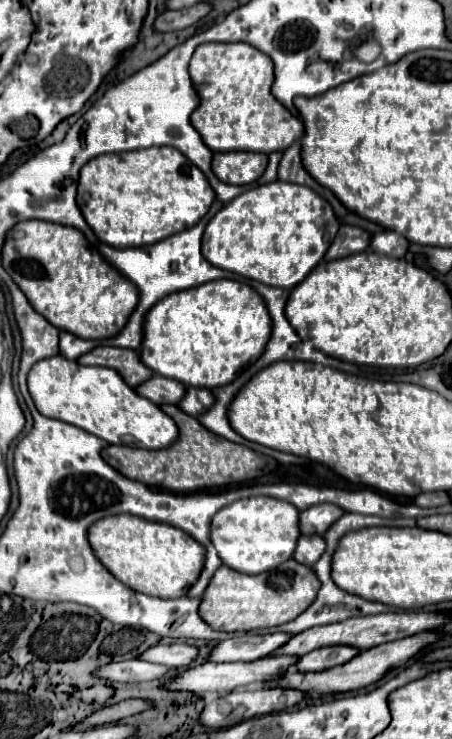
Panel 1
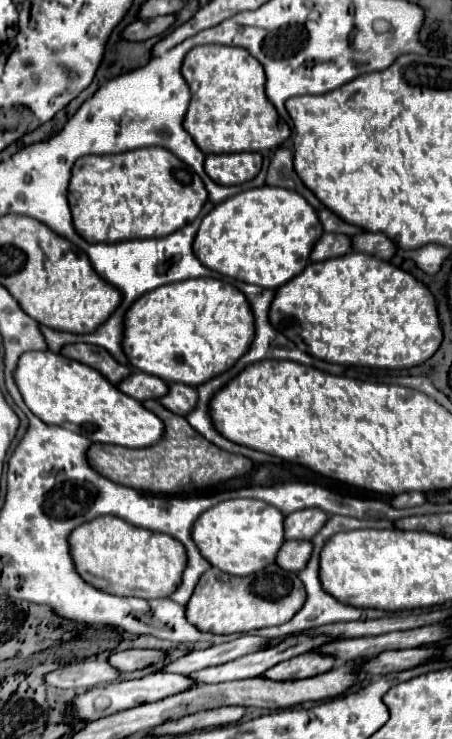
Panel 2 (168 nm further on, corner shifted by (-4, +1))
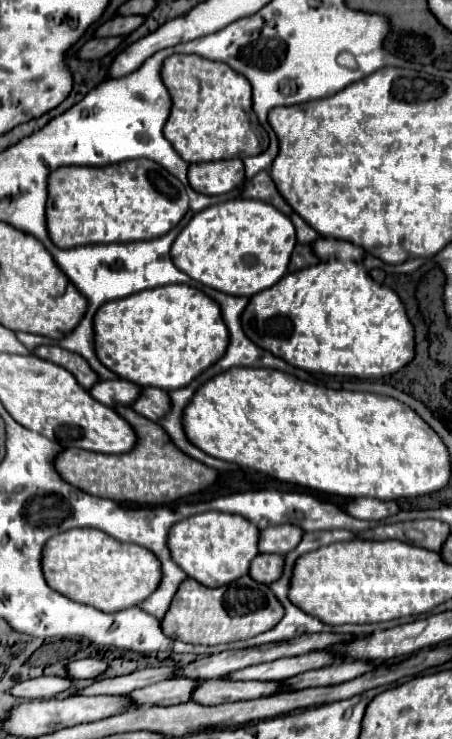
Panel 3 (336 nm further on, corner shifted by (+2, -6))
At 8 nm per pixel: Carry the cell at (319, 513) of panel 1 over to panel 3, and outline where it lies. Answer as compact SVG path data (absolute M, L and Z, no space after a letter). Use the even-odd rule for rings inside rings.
M281 525L281 527L269 527L265 531L259 531L259 553L277 553L287 555L297 547L301 541L303 531L299 531L295 525Z

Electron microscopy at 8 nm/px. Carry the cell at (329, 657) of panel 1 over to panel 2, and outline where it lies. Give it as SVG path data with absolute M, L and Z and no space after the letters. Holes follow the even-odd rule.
M309 652L303 656L295 656L291 660L279 662L273 666L269 672L263 676L271 680L293 680L293 678L309 678L323 674L335 666L335 656L331 654L319 654L319 652Z

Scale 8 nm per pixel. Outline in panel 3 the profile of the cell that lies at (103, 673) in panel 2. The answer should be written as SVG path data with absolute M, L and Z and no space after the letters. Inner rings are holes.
M37 677L37 679L17 683L7 693L13 695L13 697L21 697L21 699L49 699L49 697L53 697L53 695L69 689L69 687L71 687L71 679Z

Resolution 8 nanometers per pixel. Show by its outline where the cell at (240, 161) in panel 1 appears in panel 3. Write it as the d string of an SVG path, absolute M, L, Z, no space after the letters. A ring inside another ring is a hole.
M241 159L197 163L189 165L189 185L203 195L221 195L233 191L245 181L245 167Z

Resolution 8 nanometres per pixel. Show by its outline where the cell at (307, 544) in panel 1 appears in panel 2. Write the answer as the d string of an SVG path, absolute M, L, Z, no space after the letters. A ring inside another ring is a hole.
M287 540L277 554L277 564L287 572L299 572L299 568L307 566L311 548L313 544L309 540Z

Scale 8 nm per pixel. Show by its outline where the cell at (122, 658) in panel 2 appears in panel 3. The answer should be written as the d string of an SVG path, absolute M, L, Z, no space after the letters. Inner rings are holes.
M81 659L67 665L67 673L73 679L95 679L99 673L103 673L107 665L97 659Z

